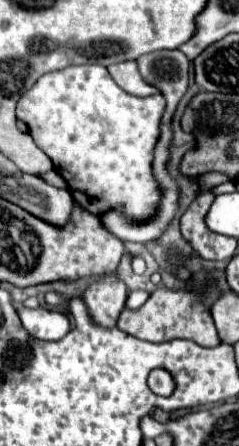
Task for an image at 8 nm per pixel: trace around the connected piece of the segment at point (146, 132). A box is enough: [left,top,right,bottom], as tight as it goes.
[17,66,165,222]

